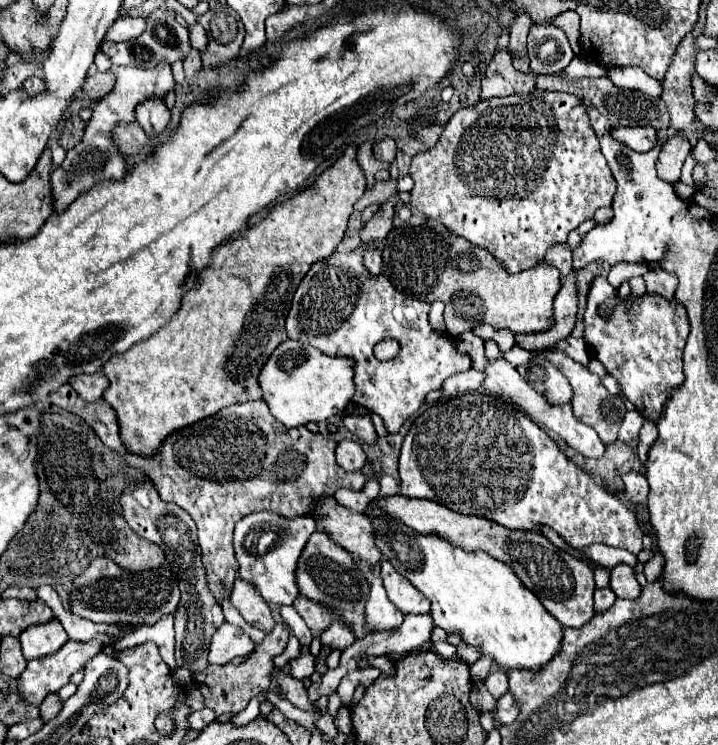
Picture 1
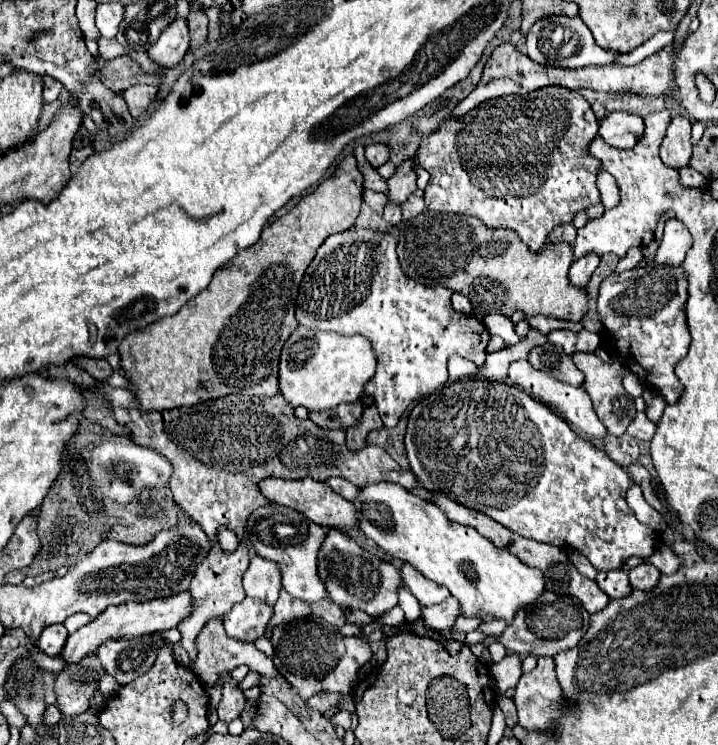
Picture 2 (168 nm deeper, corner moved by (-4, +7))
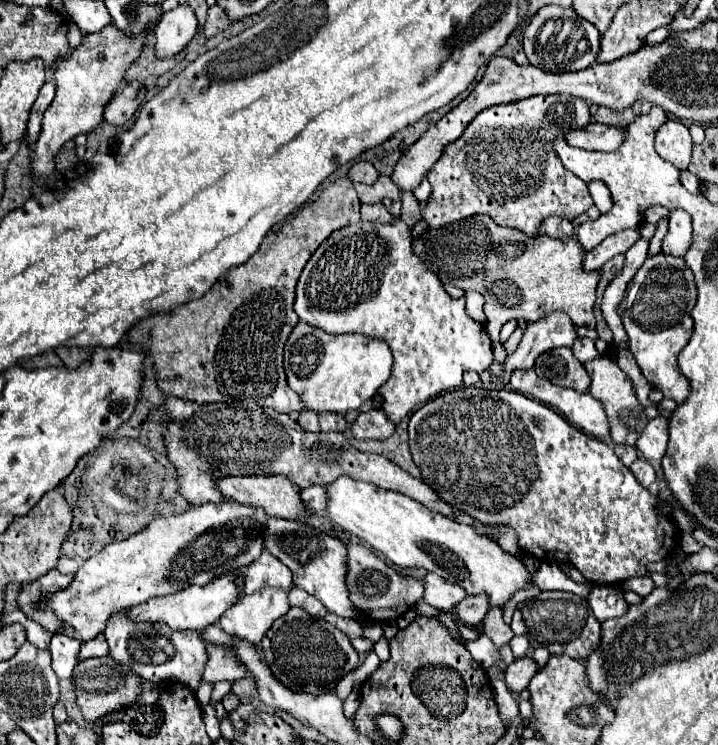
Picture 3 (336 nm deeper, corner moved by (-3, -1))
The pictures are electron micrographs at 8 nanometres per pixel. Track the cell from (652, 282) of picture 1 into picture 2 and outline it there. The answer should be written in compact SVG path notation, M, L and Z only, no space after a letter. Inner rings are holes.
M668 218L664 228L664 238L656 250L656 264L682 264L686 252L692 248L692 236L688 228L678 218Z

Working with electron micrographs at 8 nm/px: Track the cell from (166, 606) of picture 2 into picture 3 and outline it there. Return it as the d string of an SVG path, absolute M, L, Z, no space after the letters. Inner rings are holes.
M235 574L219 576L207 586L189 586L189 588L181 590L181 592L175 592L175 594L169 594L169 596L163 596L163 598L147 600L145 604L137 604L137 606L129 608L127 616L133 622L153 622L153 624L155 622L165 622L175 632L181 632L181 630L203 630L205 626L215 624L221 618L221 614L237 602L239 590L237 590L237 586L233 582L233 576Z

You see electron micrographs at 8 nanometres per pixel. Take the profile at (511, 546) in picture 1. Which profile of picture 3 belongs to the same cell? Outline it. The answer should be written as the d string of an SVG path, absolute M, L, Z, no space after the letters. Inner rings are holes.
M593 586L587 596L587 602L599 622L623 616L627 612L627 604L621 596L621 590L617 590L615 586Z

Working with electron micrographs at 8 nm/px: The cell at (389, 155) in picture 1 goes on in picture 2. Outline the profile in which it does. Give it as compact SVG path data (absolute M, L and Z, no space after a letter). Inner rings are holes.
M370 144L364 148L364 154L372 168L378 168L384 162L388 162L388 148L384 144Z

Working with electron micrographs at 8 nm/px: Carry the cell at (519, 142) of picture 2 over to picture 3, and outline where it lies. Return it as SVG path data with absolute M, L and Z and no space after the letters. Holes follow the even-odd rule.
M565 94L531 96L527 100L483 110L469 122L461 138L445 146L441 158L429 170L427 180L431 182L433 190L423 210L425 222L433 228L439 228L475 214L487 214L493 216L499 226L511 226L523 230L527 236L537 238L541 224L549 216L557 214L565 220L581 216L593 206L593 200L589 196L587 184L561 164L557 152L553 150L553 140L557 136L565 136L565 132L571 132L575 128L585 128L589 124L589 118L589 106L581 98Z

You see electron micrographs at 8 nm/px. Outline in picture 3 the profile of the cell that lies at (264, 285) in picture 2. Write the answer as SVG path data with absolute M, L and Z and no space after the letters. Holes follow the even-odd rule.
M339 178L327 186L311 206L305 206L295 218L283 222L277 232L269 232L251 260L231 268L203 298L175 308L171 314L153 314L133 326L127 332L127 342L153 360L159 390L163 394L173 394L181 400L199 404L241 400L271 406L285 414L303 410L299 396L287 386L283 372L283 346L299 322L293 310L295 284L319 244L325 242L337 228L345 228L345 224L355 224L359 220L359 206L361 202L353 182L349 178Z

